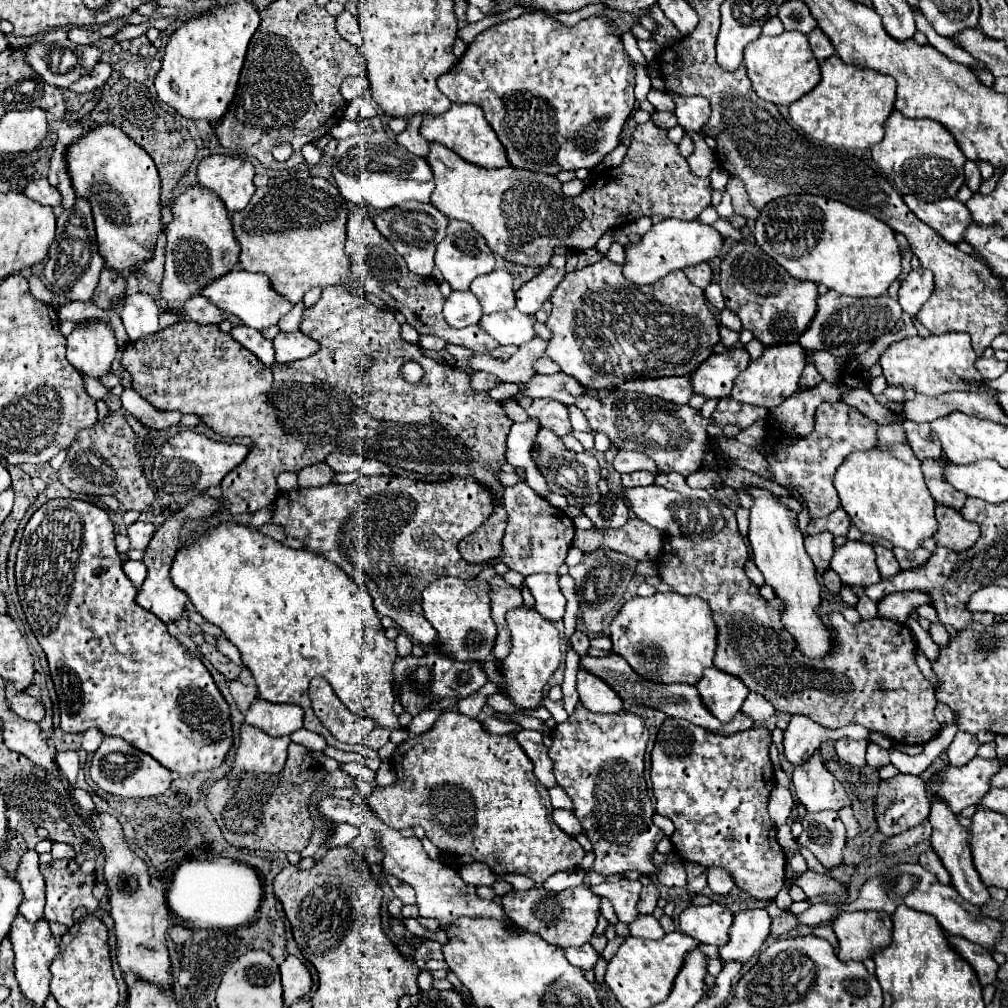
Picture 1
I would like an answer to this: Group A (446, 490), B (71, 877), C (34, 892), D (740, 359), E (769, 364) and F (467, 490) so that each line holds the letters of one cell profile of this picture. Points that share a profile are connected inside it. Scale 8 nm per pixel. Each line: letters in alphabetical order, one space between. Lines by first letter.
A F
B
C
D
E

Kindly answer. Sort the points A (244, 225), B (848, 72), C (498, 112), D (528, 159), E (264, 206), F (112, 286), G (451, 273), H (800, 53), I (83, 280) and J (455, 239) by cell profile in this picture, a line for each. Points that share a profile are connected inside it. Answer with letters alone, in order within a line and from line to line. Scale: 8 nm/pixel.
A E
B
C D
F
G J
H
I

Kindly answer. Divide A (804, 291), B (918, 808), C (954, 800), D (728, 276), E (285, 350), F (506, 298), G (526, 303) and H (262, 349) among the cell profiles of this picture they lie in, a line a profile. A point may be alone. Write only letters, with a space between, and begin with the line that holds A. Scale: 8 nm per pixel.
A D
B
C
E
F
G
H

